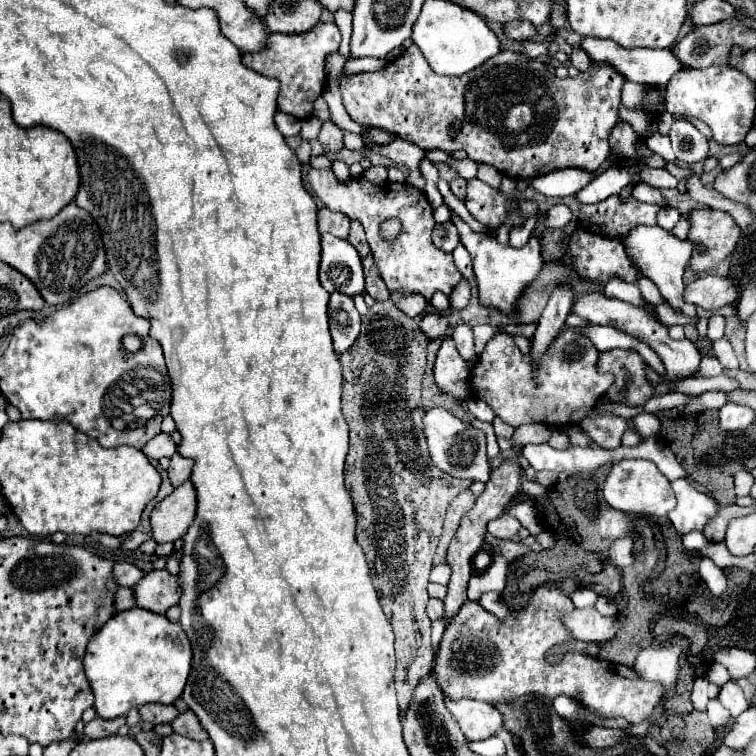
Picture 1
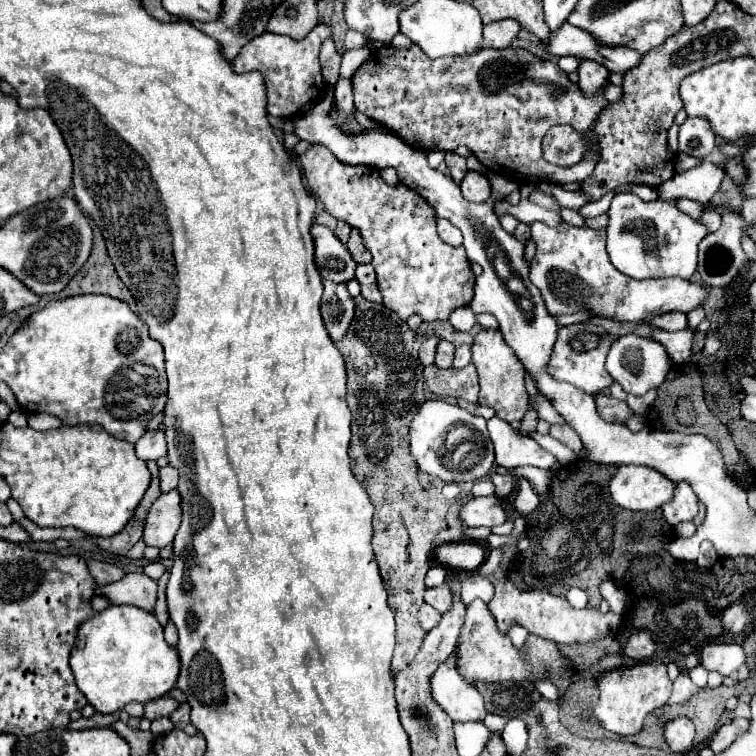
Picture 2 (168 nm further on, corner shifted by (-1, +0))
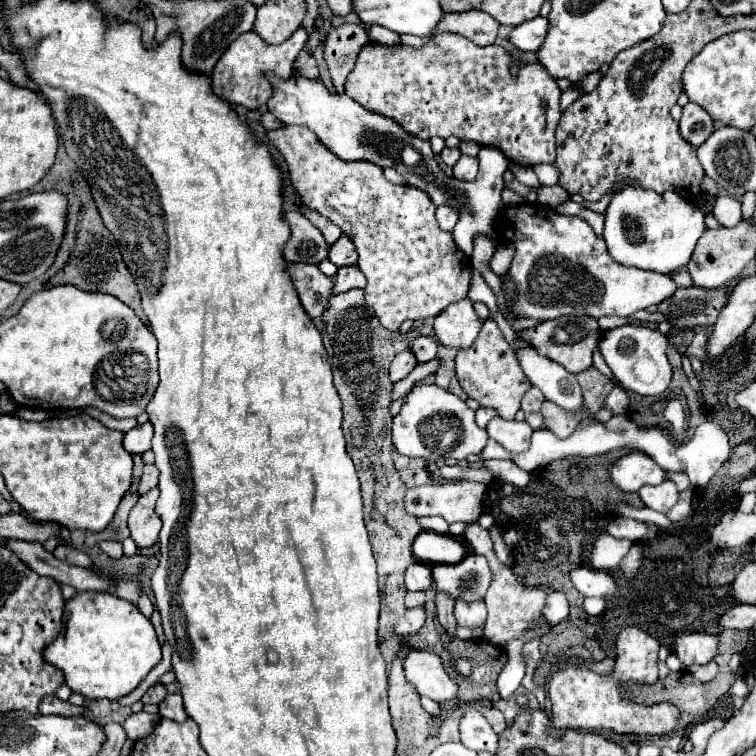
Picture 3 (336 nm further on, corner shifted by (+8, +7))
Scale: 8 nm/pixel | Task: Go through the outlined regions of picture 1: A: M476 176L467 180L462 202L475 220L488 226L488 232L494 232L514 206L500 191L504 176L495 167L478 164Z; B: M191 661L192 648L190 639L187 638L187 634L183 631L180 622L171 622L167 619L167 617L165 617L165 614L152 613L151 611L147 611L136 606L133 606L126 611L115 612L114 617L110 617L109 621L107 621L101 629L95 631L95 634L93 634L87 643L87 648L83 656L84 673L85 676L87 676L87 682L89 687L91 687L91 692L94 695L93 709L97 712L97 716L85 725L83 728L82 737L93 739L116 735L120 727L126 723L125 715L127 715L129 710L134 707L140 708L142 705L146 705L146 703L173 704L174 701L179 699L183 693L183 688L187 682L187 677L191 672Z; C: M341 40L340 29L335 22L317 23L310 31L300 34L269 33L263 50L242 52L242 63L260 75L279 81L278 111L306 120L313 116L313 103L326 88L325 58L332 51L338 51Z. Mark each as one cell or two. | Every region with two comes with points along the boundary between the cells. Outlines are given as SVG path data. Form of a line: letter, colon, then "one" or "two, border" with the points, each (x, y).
A: two, border (477, 178), (488, 184), (499, 190)
B: two, border (97, 716), (104, 718), (113, 718), (120, 714), (124, 716)
C: one

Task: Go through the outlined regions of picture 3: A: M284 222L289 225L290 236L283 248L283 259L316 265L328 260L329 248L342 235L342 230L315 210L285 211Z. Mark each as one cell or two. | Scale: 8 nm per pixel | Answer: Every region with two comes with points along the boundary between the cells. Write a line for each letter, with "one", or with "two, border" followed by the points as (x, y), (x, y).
A: two, border (301, 213), (320, 231), (322, 237), (330, 246)

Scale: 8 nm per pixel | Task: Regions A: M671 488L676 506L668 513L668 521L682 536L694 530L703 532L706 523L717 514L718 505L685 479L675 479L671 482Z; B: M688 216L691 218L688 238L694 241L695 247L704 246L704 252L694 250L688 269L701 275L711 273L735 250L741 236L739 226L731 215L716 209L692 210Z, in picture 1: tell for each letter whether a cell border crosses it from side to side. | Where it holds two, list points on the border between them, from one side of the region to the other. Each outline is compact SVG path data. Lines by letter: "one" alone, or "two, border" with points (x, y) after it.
A: one
B: one

